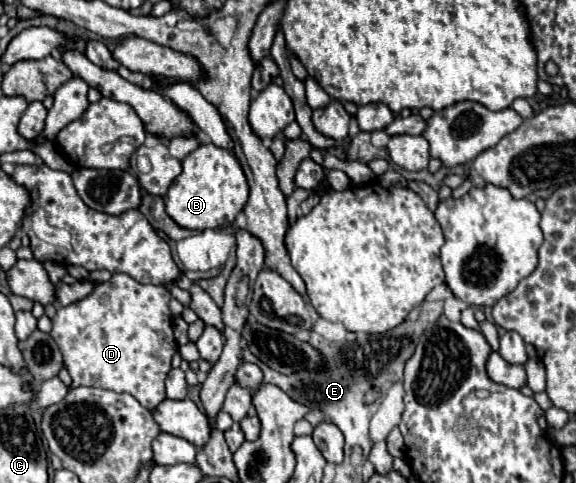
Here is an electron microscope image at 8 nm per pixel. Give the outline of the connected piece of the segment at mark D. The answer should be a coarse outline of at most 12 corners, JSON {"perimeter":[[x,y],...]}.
{"perimeter":[[127,274],[59,308],[71,388],[153,410],[177,342],[171,294]]}

